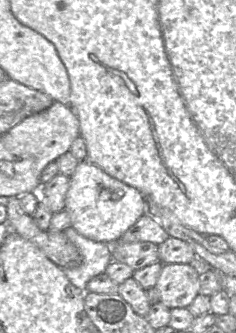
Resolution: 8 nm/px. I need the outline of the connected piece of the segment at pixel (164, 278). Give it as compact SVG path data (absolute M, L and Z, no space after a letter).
M163 264L155 288L160 295L160 302L170 309L187 308L199 295L200 271L190 264Z

